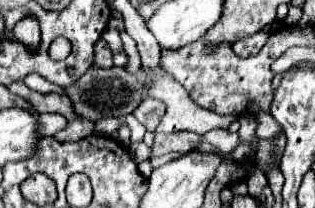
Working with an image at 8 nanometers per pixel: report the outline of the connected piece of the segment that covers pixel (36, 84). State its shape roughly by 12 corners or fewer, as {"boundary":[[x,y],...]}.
{"boundary":[[37,73],[23,79],[29,89],[39,93],[57,93],[61,87],[49,83]]}

